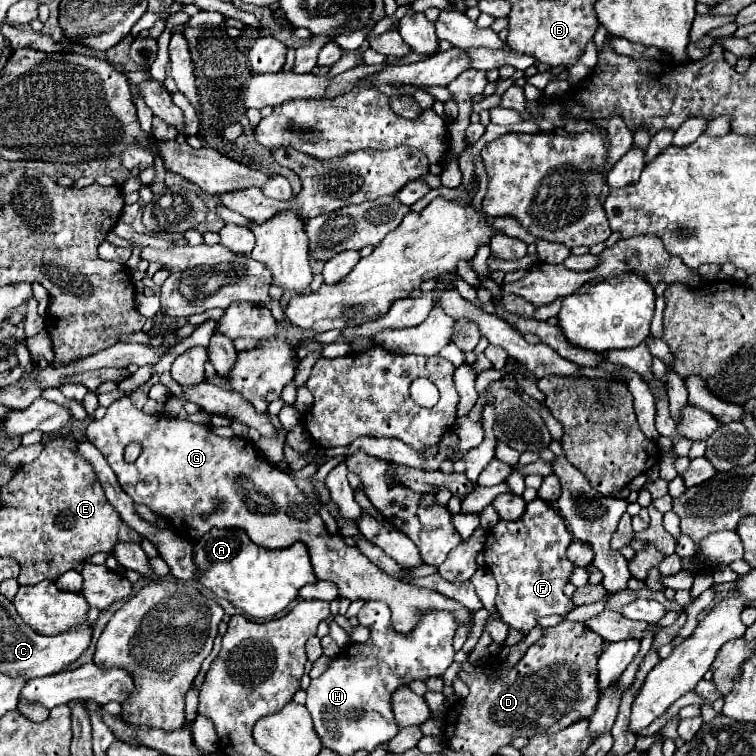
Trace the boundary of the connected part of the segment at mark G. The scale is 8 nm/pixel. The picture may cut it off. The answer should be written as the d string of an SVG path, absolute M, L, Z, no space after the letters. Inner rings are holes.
M128 396L116 400L102 420L90 420L86 434L116 472L124 492L136 504L146 504L152 512L166 516L188 538L198 540L212 528L236 526L244 528L252 542L270 550L300 540L308 546L314 572L320 580L334 582L342 598L386 602L392 610L392 628L398 634L408 634L418 624L416 620L420 620L422 612L434 608L452 612L458 624L470 622L470 610L456 600L388 576L356 546L346 546L338 534L330 536L322 518L296 488L294 480L258 456L254 444L248 440L220 438L208 426L180 418L148 416L136 410ZM130 442L142 444L142 454L136 462L124 460L124 448ZM202 514L210 514L210 518L202 520Z

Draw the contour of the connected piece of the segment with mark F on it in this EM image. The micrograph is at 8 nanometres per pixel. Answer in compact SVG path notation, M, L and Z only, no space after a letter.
M540 498L526 504L520 520L500 520L492 528L484 546L484 562L498 582L496 606L504 624L528 634L538 618L566 614L572 610L572 600L564 596L564 586L574 564L566 558L566 548L572 542L562 516Z

